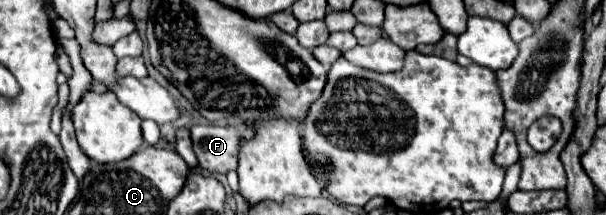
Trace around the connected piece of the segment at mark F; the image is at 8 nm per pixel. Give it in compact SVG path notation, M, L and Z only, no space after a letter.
M245 122L227 126L193 126L191 140L201 168L227 174L239 166L239 148L251 140L255 130Z

